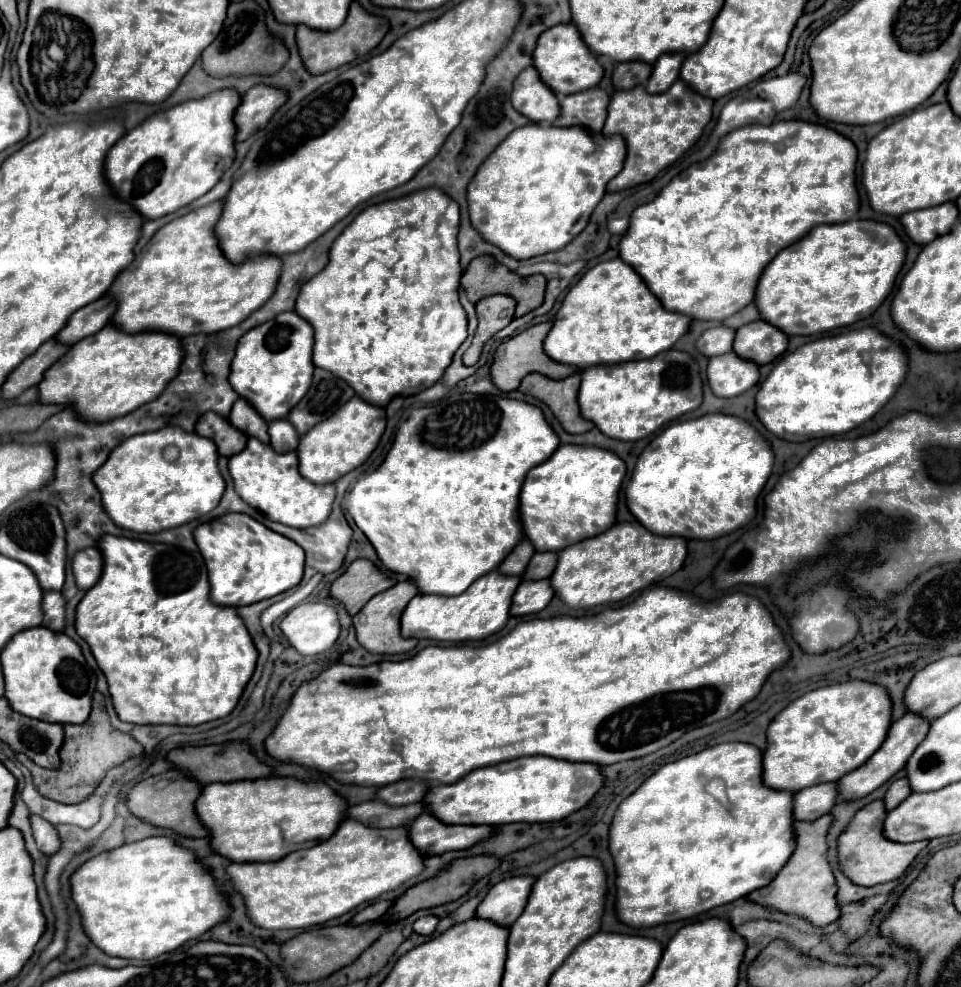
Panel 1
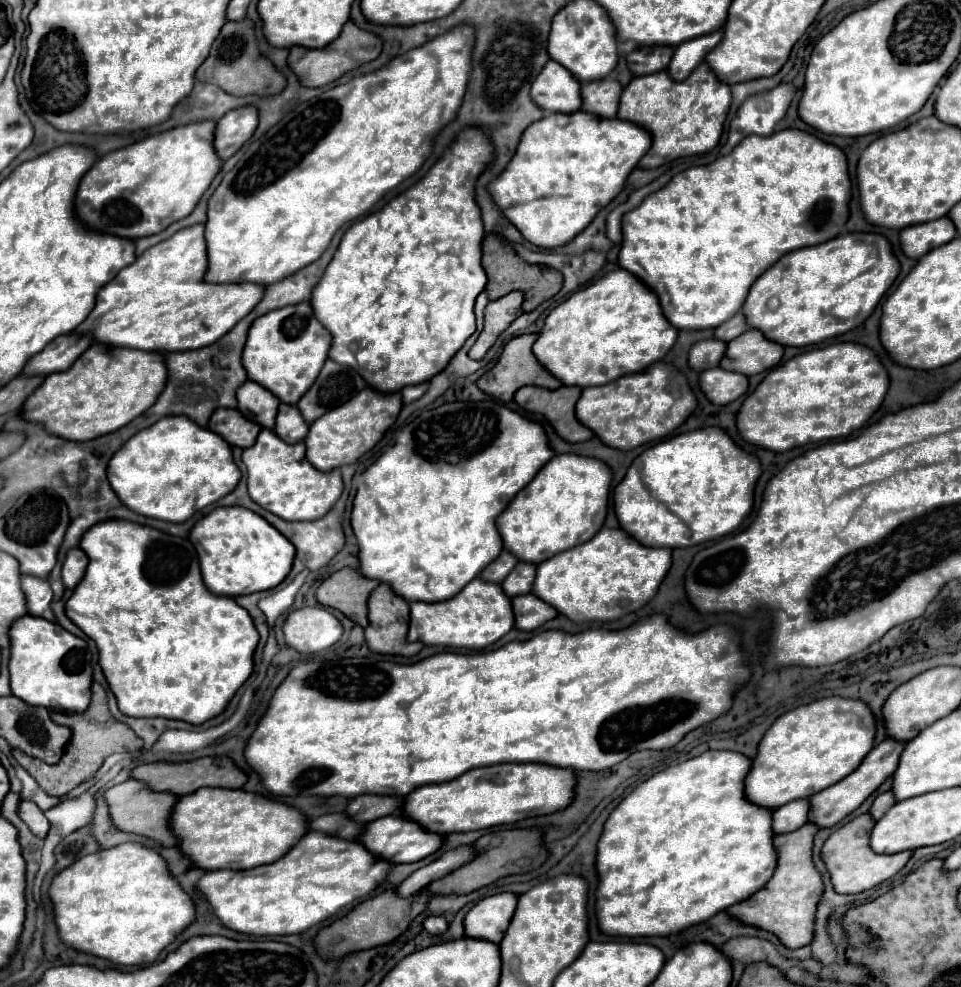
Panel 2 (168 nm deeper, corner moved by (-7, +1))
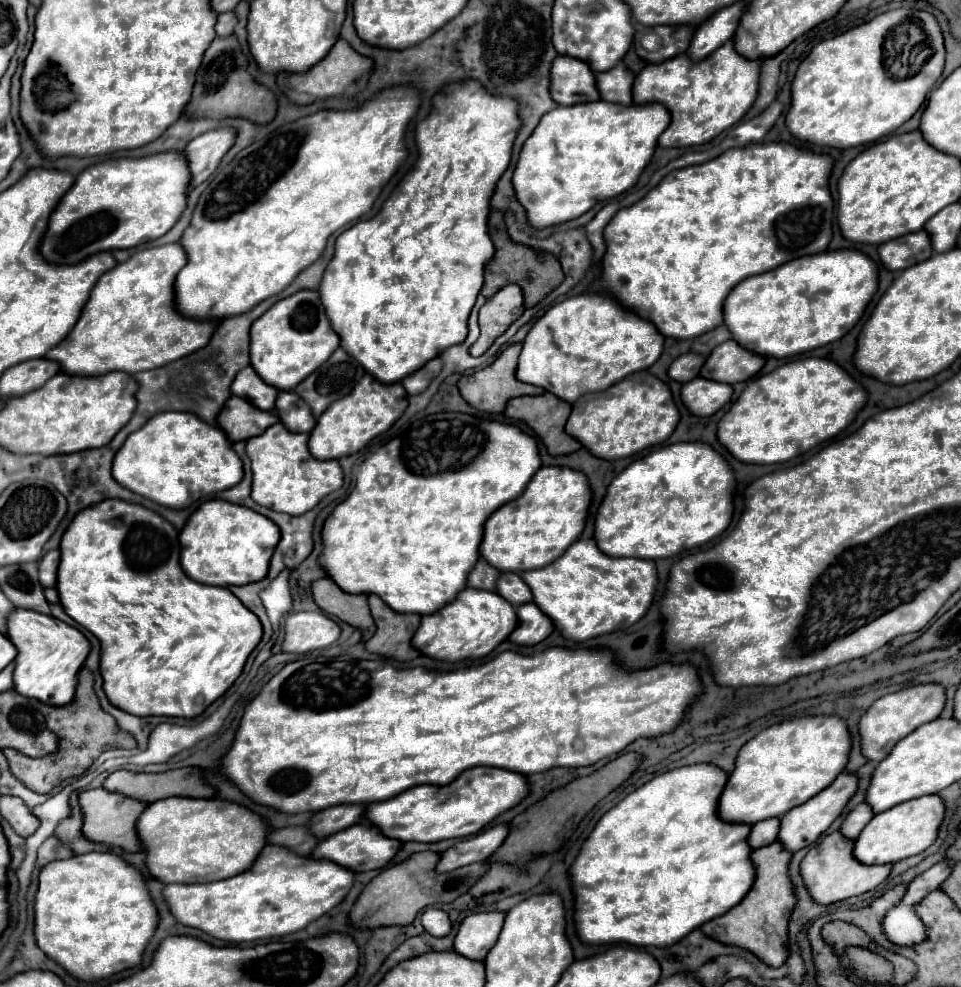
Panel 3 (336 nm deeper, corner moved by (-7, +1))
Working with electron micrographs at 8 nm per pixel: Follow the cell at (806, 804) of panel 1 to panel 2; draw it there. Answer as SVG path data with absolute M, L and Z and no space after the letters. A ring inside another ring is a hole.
M793 800L777 808L771 814L773 834L785 834L785 832L793 832L795 828L801 828L803 824L807 824L807 812L809 812L807 800Z

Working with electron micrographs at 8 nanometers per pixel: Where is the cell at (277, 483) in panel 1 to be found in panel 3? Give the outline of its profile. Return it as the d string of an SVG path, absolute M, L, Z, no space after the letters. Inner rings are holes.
M281 422L273 424L261 436L247 440L247 456L253 470L251 498L275 512L285 512L291 516L301 516L313 510L327 494L343 486L343 472L337 460L315 460L307 450L309 434L287 432Z

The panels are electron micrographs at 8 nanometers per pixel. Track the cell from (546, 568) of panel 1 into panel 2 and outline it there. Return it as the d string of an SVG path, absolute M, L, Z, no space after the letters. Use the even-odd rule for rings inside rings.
M519 562L511 572L509 576L503 580L503 592L509 596L509 598L515 598L515 596L521 596L521 594L529 594L531 588L533 588L533 580L535 580L535 568L533 564L527 564L527 562Z

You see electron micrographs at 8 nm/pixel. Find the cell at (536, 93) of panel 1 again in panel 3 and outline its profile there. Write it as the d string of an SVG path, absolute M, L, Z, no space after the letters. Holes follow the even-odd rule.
M557 56L551 66L551 98L559 106L575 106L595 102L595 76L587 64L571 60L569 56Z

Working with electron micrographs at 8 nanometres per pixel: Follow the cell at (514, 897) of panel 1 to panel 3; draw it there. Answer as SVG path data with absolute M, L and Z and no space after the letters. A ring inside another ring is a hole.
M479 912L467 916L455 936L455 950L471 960L483 960L499 938L505 912Z

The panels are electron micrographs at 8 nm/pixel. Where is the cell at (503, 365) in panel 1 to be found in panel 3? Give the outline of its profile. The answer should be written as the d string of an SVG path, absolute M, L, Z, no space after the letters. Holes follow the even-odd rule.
M511 344L509 348L505 348L497 360L493 364L489 364L487 368L471 374L471 376L463 376L457 386L461 390L461 396L477 410L485 410L485 412L503 412L505 410L505 404L509 398L515 398L515 396L523 396L523 392L531 394L531 396L539 396L543 394L545 390L539 388L539 386L533 386L533 384L525 384L521 380L515 378L515 370L517 370L517 358L521 354L521 344Z

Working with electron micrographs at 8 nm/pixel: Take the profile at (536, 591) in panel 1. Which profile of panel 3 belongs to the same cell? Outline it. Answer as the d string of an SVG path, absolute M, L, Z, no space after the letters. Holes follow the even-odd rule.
M529 602L529 604L521 604L517 608L517 628L511 632L511 642L517 644L537 644L541 640L545 640L551 630L553 630L553 622L547 620L547 616L543 612L539 612L539 608Z

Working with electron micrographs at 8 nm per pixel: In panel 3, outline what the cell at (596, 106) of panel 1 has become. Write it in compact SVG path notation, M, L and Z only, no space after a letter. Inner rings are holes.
M617 64L615 68L601 72L595 76L597 90L601 100L629 106L631 104L631 84L633 84L633 72L629 72L623 64Z

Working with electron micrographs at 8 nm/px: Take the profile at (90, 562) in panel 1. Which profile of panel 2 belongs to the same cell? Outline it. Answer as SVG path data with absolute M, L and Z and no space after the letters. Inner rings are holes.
M79 548L67 550L63 568L61 568L61 580L63 580L65 588L73 590L79 584L79 580L83 578L85 568L87 568L87 556L83 554L83 550L79 550Z

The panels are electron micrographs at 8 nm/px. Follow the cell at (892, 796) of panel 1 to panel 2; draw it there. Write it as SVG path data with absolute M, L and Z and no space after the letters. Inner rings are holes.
M883 792L883 794L879 794L879 796L873 800L871 808L869 808L871 818L873 818L873 820L879 820L879 818L881 818L893 804L895 804L895 800L893 800L893 794L891 794L891 792Z

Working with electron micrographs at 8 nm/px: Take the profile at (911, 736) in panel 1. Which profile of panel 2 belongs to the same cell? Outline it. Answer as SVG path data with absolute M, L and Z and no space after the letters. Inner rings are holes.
M885 738L877 748L873 748L865 758L863 762L859 764L857 770L853 770L849 776L845 776L841 782L817 792L815 796L809 798L809 816L807 820L819 828L831 828L835 824L839 824L845 816L849 816L855 808L859 808L863 804L863 800L873 794L897 768L897 762L899 762L899 754L903 752L905 744L903 742L895 742L895 740L889 740Z

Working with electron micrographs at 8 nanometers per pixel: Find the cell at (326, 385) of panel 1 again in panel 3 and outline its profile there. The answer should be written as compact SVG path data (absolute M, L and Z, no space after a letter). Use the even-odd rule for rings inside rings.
M337 348L331 358L307 376L295 392L309 404L317 418L329 404L347 396L351 388L363 378L365 370L343 348Z

